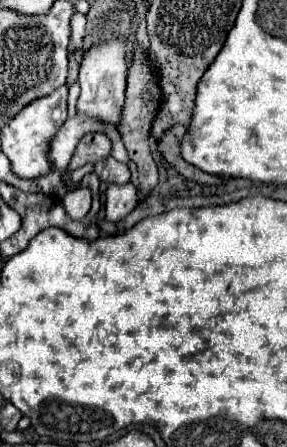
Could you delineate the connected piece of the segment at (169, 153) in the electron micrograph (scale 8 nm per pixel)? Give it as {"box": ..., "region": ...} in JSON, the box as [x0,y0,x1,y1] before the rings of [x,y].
{"box":[159,126,223,184],"region":[[[173,126],[171,130],[167,130],[167,132],[161,136],[161,140],[159,140],[159,150],[161,150],[161,154],[165,156],[165,160],[167,160],[179,174],[183,174],[185,178],[189,178],[189,180],[193,180],[193,182],[199,182],[199,184],[211,184],[211,182],[221,184],[221,182],[223,182],[221,176],[205,174],[205,172],[201,172],[199,168],[195,168],[193,164],[189,164],[189,162],[183,160],[183,156],[181,156],[181,140],[183,140],[185,132],[187,132],[185,126]]]}

